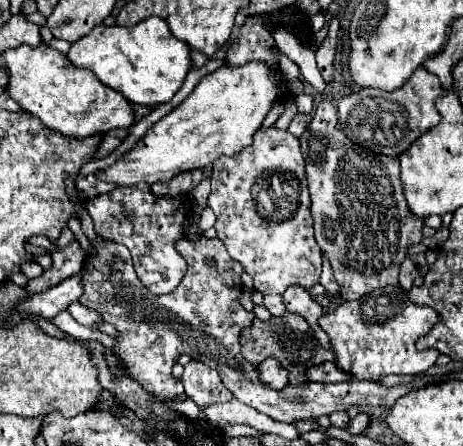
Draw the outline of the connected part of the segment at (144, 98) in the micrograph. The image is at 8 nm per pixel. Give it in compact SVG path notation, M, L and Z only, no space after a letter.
M148 17L134 27L98 25L72 43L66 57L74 67L90 69L104 85L122 93L130 103L150 107L168 103L190 69L190 47L176 39L160 17Z

